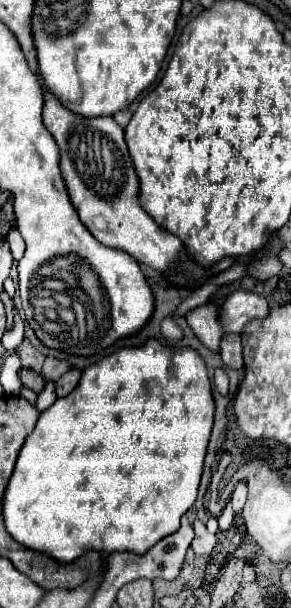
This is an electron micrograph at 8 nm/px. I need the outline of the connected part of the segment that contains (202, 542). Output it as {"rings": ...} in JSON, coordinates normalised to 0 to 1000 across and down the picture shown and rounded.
{"rings":[[[670,857],[663,867],[670,867],[670,887],[656,893],[656,903],[677,913],[725,913],[732,900],[739,900],[739,890],[746,890],[739,880],[718,877],[711,867],[704,867],[704,860],[691,860],[691,857]]]}

